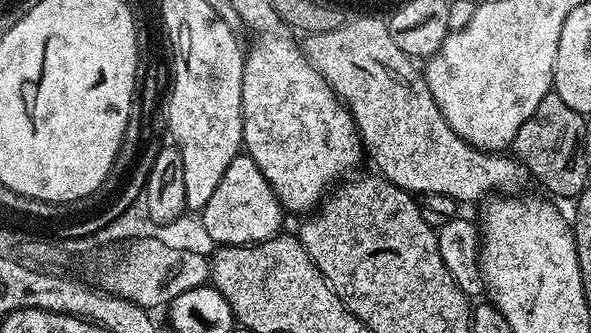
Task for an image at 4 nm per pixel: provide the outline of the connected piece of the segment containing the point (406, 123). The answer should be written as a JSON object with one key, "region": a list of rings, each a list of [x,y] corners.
{"region":[[[357,16],[354,20],[346,19],[335,30],[308,33],[303,40],[303,51],[310,66],[328,82],[337,99],[349,109],[364,151],[377,163],[376,171],[404,192],[422,192],[425,198],[449,196],[452,200],[464,202],[480,201],[494,194],[517,194],[524,189],[521,187],[527,181],[527,172],[520,160],[509,154],[472,148],[451,128],[431,94],[422,69],[413,65],[416,64],[414,57],[395,46],[395,38],[391,38],[384,19]]]}

